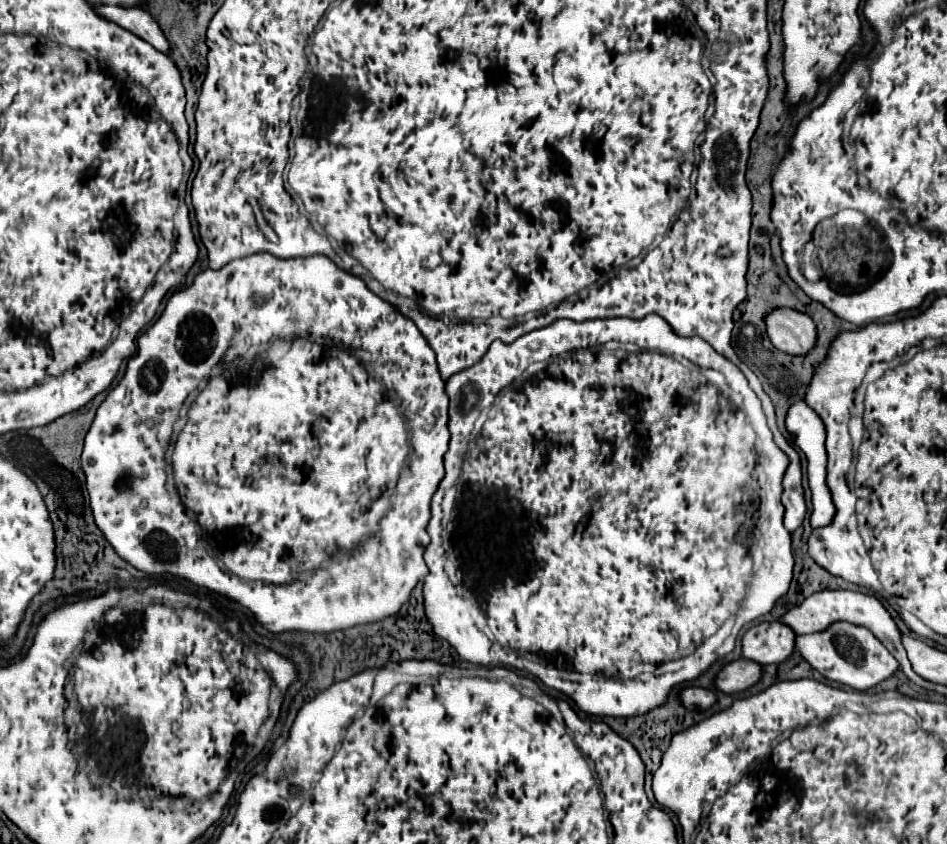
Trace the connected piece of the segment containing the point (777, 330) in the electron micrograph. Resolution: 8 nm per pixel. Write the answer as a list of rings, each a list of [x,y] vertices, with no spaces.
[[[775,309],[765,317],[771,343],[789,355],[807,355],[817,341],[815,323],[807,313]]]

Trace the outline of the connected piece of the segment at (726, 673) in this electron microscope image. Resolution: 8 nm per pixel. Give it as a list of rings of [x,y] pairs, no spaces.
[[[737,659],[719,671],[715,685],[723,693],[737,693],[755,685],[761,679],[761,675],[763,675],[763,667],[759,663]]]

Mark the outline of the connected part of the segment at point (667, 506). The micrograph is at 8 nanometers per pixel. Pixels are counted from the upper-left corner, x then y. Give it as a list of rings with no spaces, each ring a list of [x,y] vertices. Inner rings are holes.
[[[647,315],[647,317],[643,317],[643,319],[621,319],[621,317],[615,317],[615,319],[597,319],[597,321],[583,321],[583,323],[575,323],[575,321],[569,321],[569,319],[561,319],[561,321],[555,321],[555,323],[553,323],[553,325],[547,325],[547,327],[543,327],[543,329],[537,329],[537,331],[533,331],[533,333],[527,333],[527,335],[523,335],[523,337],[519,337],[519,339],[517,339],[517,341],[513,341],[513,343],[511,343],[511,345],[505,345],[505,343],[501,343],[501,341],[493,341],[493,343],[491,343],[491,347],[489,347],[489,351],[487,351],[487,353],[485,353],[485,355],[483,355],[483,357],[481,357],[481,359],[479,359],[479,361],[477,361],[477,363],[475,363],[475,365],[473,365],[473,367],[469,367],[469,369],[463,369],[463,371],[461,371],[461,373],[457,373],[457,375],[453,375],[453,377],[451,377],[451,379],[449,379],[449,381],[447,381],[447,383],[445,383],[445,393],[447,393],[447,395],[449,395],[449,431],[451,431],[451,441],[449,441],[449,449],[447,449],[447,453],[445,453],[445,477],[443,477],[443,479],[441,479],[441,483],[439,483],[439,489],[437,489],[437,491],[435,491],[435,495],[433,495],[433,499],[431,499],[431,518],[430,518],[430,520],[429,520],[429,523],[428,523],[428,525],[427,525],[427,532],[428,532],[428,534],[429,534],[429,535],[431,535],[431,543],[429,543],[429,545],[427,545],[427,549],[425,549],[425,563],[427,563],[427,567],[429,567],[429,575],[427,575],[427,577],[425,577],[425,579],[423,579],[423,597],[425,597],[425,601],[423,601],[423,603],[425,603],[425,615],[427,615],[427,621],[429,621],[429,623],[431,623],[431,627],[433,627],[433,633],[435,633],[435,635],[437,635],[437,637],[441,637],[441,639],[445,639],[445,641],[447,641],[447,643],[449,643],[449,645],[451,645],[451,647],[453,647],[453,649],[455,649],[455,651],[457,651],[457,655],[459,655],[459,659],[461,659],[461,661],[469,661],[469,663],[479,663],[479,665],[482,665],[482,666],[488,666],[488,665],[491,665],[491,663],[497,663],[497,665],[505,665],[505,667],[511,667],[511,669],[525,669],[525,671],[527,671],[527,673],[531,673],[531,675],[533,675],[533,677],[537,677],[537,679],[541,679],[541,681],[543,681],[543,683],[545,683],[545,685],[547,685],[547,687],[551,687],[551,689],[555,689],[555,691],[561,691],[561,693],[563,693],[563,695],[567,695],[567,697],[569,697],[569,699],[573,699],[573,701],[575,701],[575,703],[577,703],[577,707],[579,707],[579,709],[581,709],[581,711],[585,711],[585,713],[589,713],[589,715],[601,715],[601,717],[603,717],[603,715],[609,715],[609,717],[637,717],[637,715],[645,715],[645,713],[649,713],[649,711],[653,711],[653,709],[655,709],[655,707],[661,707],[661,705],[665,705],[665,703],[667,703],[667,697],[669,697],[669,693],[671,693],[671,689],[673,689],[673,687],[675,687],[675,685],[679,685],[679,677],[681,677],[681,681],[693,681],[693,679],[697,679],[697,677],[698,677],[698,676],[699,676],[699,675],[700,675],[700,674],[702,674],[702,673],[703,673],[703,672],[705,672],[705,671],[706,671],[706,670],[708,670],[708,668],[709,668],[709,667],[710,667],[710,666],[711,666],[711,665],[712,665],[712,664],[713,664],[713,663],[714,663],[714,662],[715,662],[715,661],[716,661],[716,660],[717,660],[717,659],[718,659],[718,658],[720,658],[720,657],[723,657],[723,656],[725,656],[725,655],[726,655],[726,654],[728,654],[728,653],[730,653],[730,652],[731,652],[731,651],[732,651],[732,650],[733,650],[733,649],[734,649],[734,647],[735,647],[735,642],[736,642],[736,639],[737,639],[737,636],[738,636],[738,634],[739,634],[739,632],[740,632],[740,630],[741,630],[741,629],[742,629],[742,627],[743,627],[743,626],[744,626],[744,625],[745,625],[745,624],[747,624],[747,623],[749,623],[749,621],[753,621],[753,619],[757,619],[757,617],[761,617],[761,615],[765,615],[765,613],[769,613],[769,611],[771,611],[771,609],[773,609],[773,605],[775,605],[775,601],[777,601],[777,599],[779,599],[779,597],[783,597],[783,595],[785,595],[785,593],[787,593],[787,589],[789,589],[789,585],[791,585],[791,579],[793,579],[793,553],[791,553],[791,533],[789,533],[789,531],[787,531],[787,529],[785,529],[785,527],[784,527],[784,525],[783,525],[783,516],[784,516],[784,511],[785,511],[785,509],[784,509],[784,506],[783,506],[783,505],[782,505],[782,503],[781,503],[781,494],[782,494],[782,491],[783,491],[783,487],[782,487],[782,479],[783,479],[783,476],[784,476],[784,474],[785,474],[785,471],[786,471],[786,469],[787,469],[787,467],[788,467],[788,465],[789,465],[789,459],[788,459],[788,457],[787,457],[787,455],[786,455],[786,454],[785,454],[785,453],[784,453],[784,452],[783,452],[783,451],[781,451],[781,450],[780,450],[780,449],[779,449],[779,447],[777,447],[777,446],[776,446],[776,444],[775,444],[775,443],[774,443],[774,440],[773,440],[773,433],[771,433],[771,431],[770,431],[770,429],[769,429],[769,427],[767,427],[767,421],[765,421],[765,413],[763,413],[763,407],[761,407],[761,401],[759,401],[759,397],[757,397],[757,395],[755,395],[755,393],[753,393],[753,389],[749,389],[749,385],[747,385],[747,379],[745,379],[745,375],[743,375],[743,373],[741,373],[741,371],[739,371],[739,367],[737,367],[737,365],[733,365],[733,363],[731,363],[731,361],[729,361],[729,359],[727,359],[727,357],[723,357],[723,355],[721,355],[721,353],[717,353],[717,351],[715,351],[715,349],[713,349],[713,347],[711,347],[711,345],[709,345],[709,343],[707,343],[707,341],[703,341],[703,339],[701,339],[701,337],[679,337],[679,335],[677,335],[677,333],[675,333],[675,331],[673,331],[673,329],[671,329],[671,325],[669,325],[669,323],[667,323],[667,321],[663,321],[663,319],[661,319],[661,317],[659,317],[659,315]],[[625,343],[633,343],[633,345],[637,345],[637,349],[639,349],[639,351],[627,351],[627,349],[623,349],[623,345],[625,345]],[[689,363],[691,363],[691,364],[692,364],[692,365],[701,365],[701,367],[707,367],[707,368],[705,368],[705,369],[706,369],[706,370],[707,370],[707,374],[708,374],[708,381],[707,381],[707,377],[705,377],[705,375],[701,375],[701,373],[699,373],[699,371],[697,371],[697,369],[689,369],[689,367],[685,367],[685,366],[686,366],[686,364],[689,364]],[[499,391],[503,391],[503,397],[501,397],[501,399],[499,399],[499,403],[495,403],[495,405],[493,405],[493,407],[491,407],[491,409],[489,409],[489,413],[487,413],[487,421],[485,421],[485,425],[483,425],[483,429],[481,429],[481,435],[479,435],[479,437],[477,437],[477,439],[475,439],[475,441],[473,441],[473,443],[469,443],[469,435],[471,435],[471,429],[473,429],[473,421],[475,421],[475,417],[477,417],[477,415],[479,415],[479,411],[481,411],[481,409],[483,409],[483,407],[489,407],[489,405],[491,405],[491,403],[493,403],[493,399],[495,399],[495,395],[497,395],[497,393],[499,393]],[[453,483],[455,483],[455,491],[457,491],[457,493],[455,493],[455,503],[453,503],[453,517],[451,517],[451,521],[449,521],[449,525],[445,525],[445,535],[443,535],[443,545],[445,545],[445,551],[443,551],[443,546],[442,546],[442,531],[443,531],[443,527],[442,527],[442,523],[441,523],[441,521],[442,521],[442,518],[443,518],[443,510],[442,510],[442,501],[443,501],[443,495],[445,495],[445,491],[447,491],[447,489],[449,489],[449,487],[451,487],[451,485],[453,485]],[[445,553],[447,553],[447,555],[449,555],[449,559],[451,559],[451,561],[453,561],[453,565],[455,565],[455,569],[457,569],[457,571],[459,571],[459,575],[461,575],[461,581],[459,581],[459,583],[461,583],[461,585],[455,585],[455,587],[457,587],[457,589],[459,589],[459,595],[455,595],[455,587],[453,587],[453,583],[451,583],[451,581],[449,581],[449,577],[447,577],[447,573],[445,573],[445,569],[443,569],[443,565],[445,565]],[[681,653],[685,653],[685,657],[683,657],[683,658],[680,658],[680,659],[678,659],[678,660],[675,660],[675,659],[677,659],[677,657],[675,657],[675,655],[681,655]],[[645,673],[651,673],[651,675],[649,675],[649,677],[651,677],[651,679],[635,679],[635,677],[639,677],[639,675],[645,675]]]

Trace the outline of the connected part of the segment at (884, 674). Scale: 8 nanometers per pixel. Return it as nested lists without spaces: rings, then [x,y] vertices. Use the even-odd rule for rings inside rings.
[[[837,621],[829,625],[825,631],[799,635],[797,651],[809,661],[813,669],[817,669],[827,679],[849,685],[857,691],[865,691],[881,683],[883,679],[889,679],[899,669],[899,663],[895,661],[895,657],[867,627],[847,623],[847,621]]]

